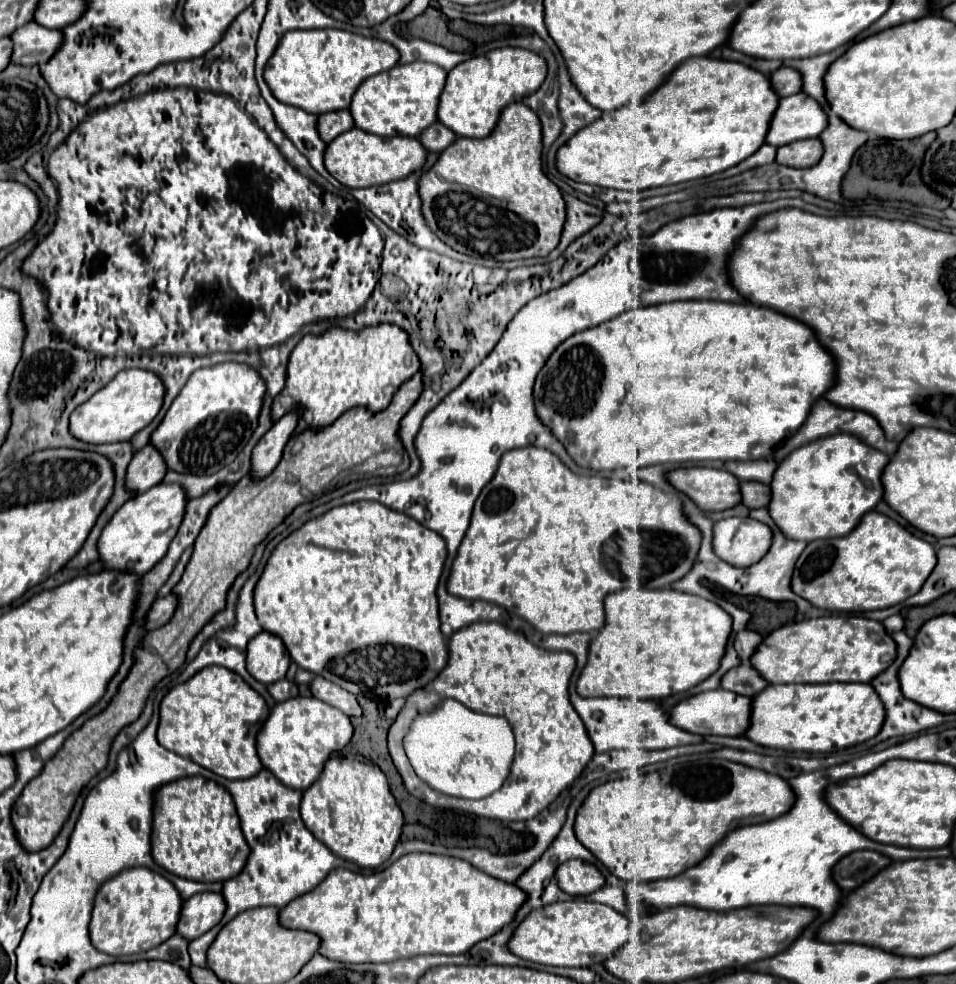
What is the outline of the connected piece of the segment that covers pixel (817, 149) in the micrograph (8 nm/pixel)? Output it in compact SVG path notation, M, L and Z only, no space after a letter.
M808 138L780 146L776 162L792 168L810 168L812 164L820 162L820 156L822 156L820 138Z

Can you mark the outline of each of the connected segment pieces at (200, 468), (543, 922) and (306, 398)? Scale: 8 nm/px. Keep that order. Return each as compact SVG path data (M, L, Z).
M240 362L196 370L172 402L150 442L164 454L168 468L190 474L212 474L228 466L248 444L258 426L264 402L264 378Z
M588 900L556 902L534 910L514 932L508 948L524 960L548 966L592 966L612 958L634 936L630 918L606 904Z
M378 324L362 328L360 332L348 332L346 328L332 326L322 334L306 334L290 354L288 362L288 378L284 396L294 400L294 406L302 410L302 416L310 412L310 424L314 420L316 428L332 424L340 414L354 406L366 406L370 412L384 410L396 390L402 386L404 380L414 376L420 370L420 360L416 352L412 352L412 344L408 344L408 334L396 324Z

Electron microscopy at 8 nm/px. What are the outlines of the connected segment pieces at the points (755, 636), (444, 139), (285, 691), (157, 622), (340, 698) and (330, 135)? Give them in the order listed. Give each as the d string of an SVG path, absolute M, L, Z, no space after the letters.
M742 630L742 632L736 634L734 648L736 648L742 664L750 664L750 658L756 652L756 648L760 646L760 642L762 642L762 636L754 630Z
M440 122L432 124L430 128L426 128L420 134L420 142L430 150L430 152L442 152L444 148L448 148L448 144L452 144L452 140L456 140L458 136L452 134L450 128L444 128Z
M284 678L284 680L278 680L278 682L270 684L270 686L268 686L268 692L274 696L274 700L276 700L276 702L284 702L284 700L292 698L290 688L292 688L292 682Z
M168 594L164 598L158 598L146 618L146 628L148 630L156 630L160 626L164 626L172 616L174 616L174 610L178 608L176 604L176 596L174 594Z
M316 676L310 684L310 690L312 690L314 698L320 698L334 708L340 708L348 716L362 716L362 708L358 704L356 696L346 692L344 688L332 684L330 680L324 680L322 676Z
M336 110L336 112L326 112L318 116L318 132L326 144L330 144L336 136L352 128L354 128L354 120L348 110Z

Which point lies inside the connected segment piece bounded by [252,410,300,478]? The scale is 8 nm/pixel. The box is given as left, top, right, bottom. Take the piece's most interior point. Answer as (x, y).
(267, 454)

